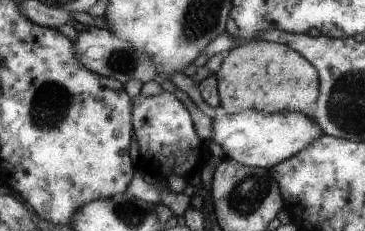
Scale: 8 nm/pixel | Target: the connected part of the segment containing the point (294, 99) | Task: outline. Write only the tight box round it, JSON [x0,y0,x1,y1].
[215,40,320,115]

